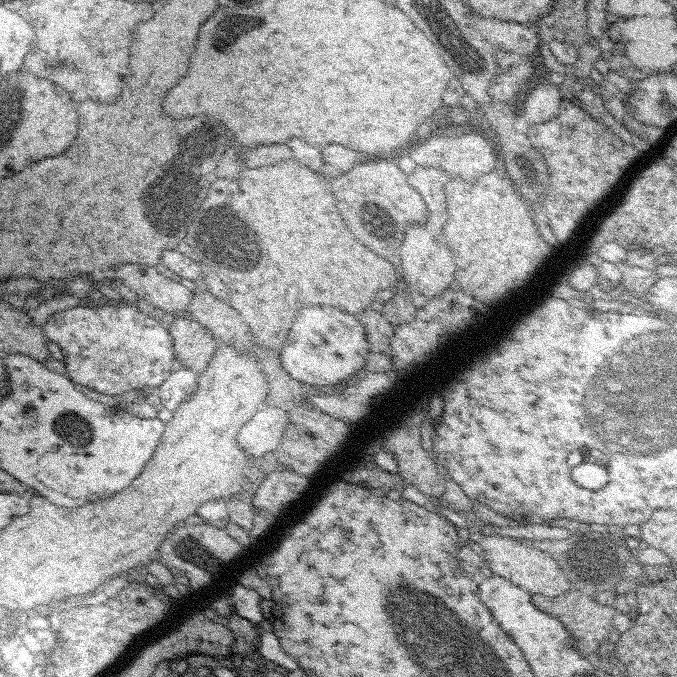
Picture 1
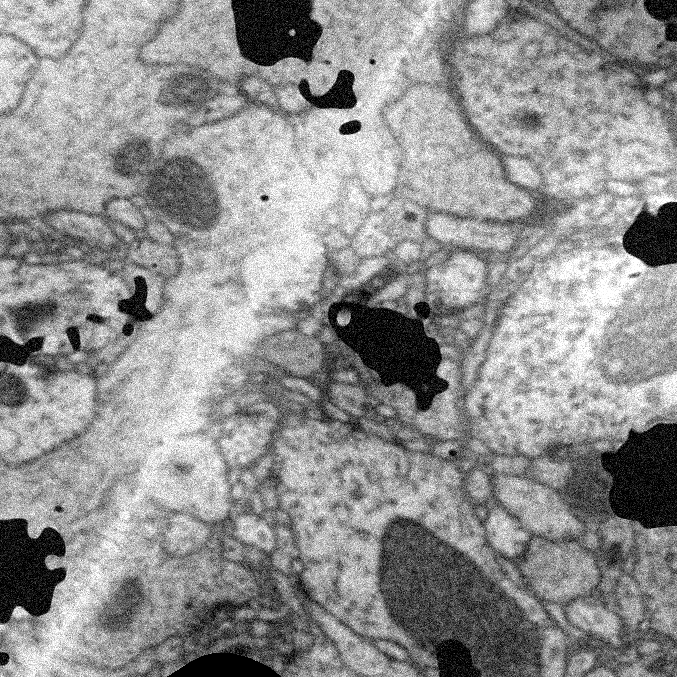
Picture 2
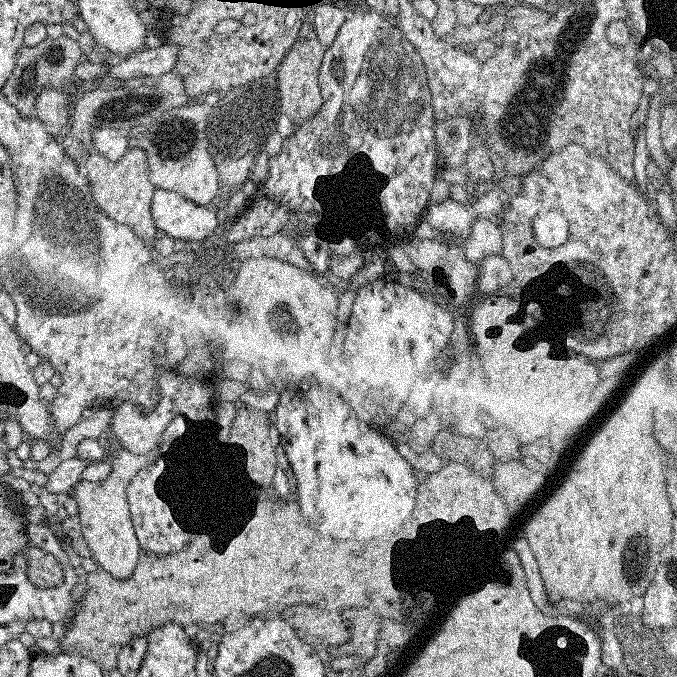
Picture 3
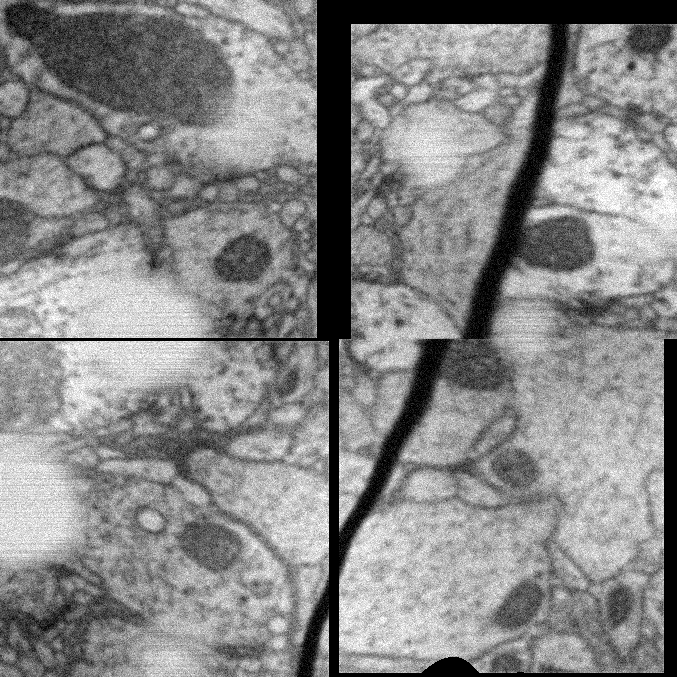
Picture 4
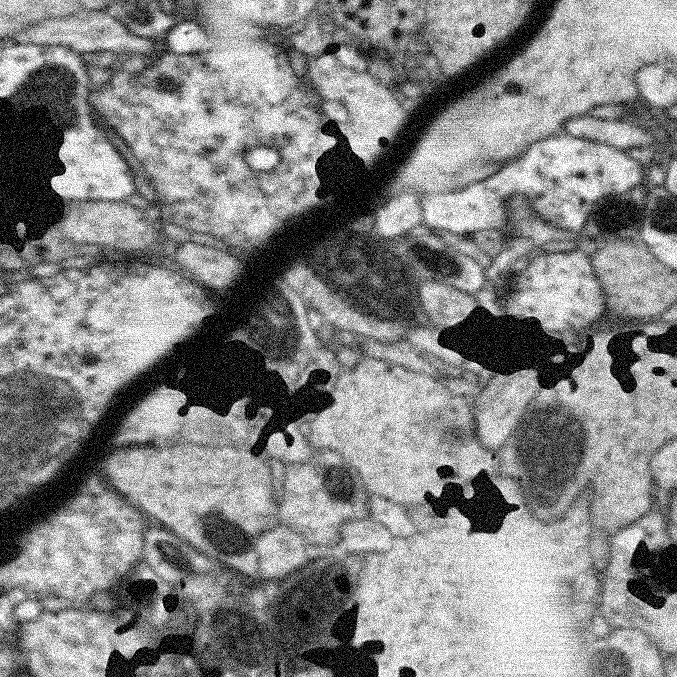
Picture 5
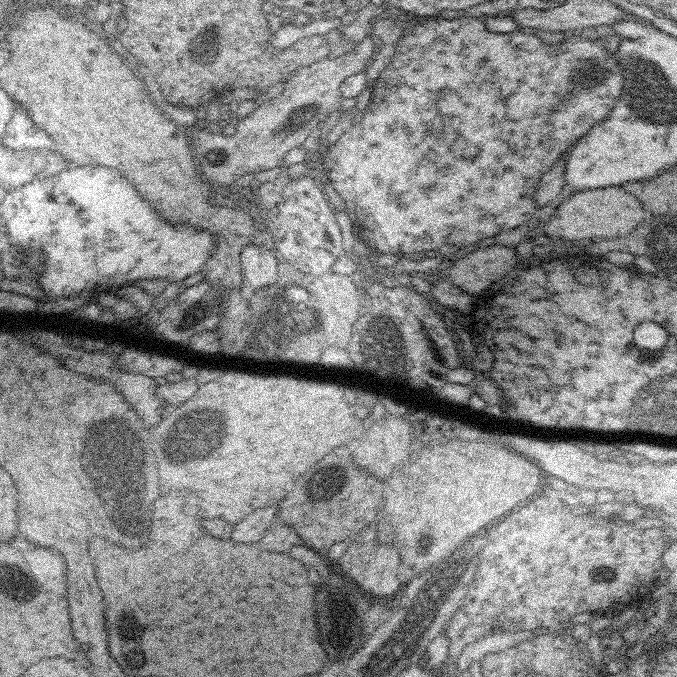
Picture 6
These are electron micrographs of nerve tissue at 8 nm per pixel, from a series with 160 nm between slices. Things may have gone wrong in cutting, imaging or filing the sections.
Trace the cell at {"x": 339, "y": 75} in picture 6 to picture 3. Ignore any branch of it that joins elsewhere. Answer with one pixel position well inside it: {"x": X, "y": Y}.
{"x": 108, "y": 528}

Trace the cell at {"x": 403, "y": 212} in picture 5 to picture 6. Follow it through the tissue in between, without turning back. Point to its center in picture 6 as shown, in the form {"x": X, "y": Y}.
{"x": 261, "y": 269}

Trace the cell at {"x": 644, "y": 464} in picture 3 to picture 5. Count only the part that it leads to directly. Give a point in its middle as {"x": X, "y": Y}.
{"x": 439, "y": 618}

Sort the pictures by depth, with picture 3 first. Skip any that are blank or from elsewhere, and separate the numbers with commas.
3, 4, 2, 1, 6, 5

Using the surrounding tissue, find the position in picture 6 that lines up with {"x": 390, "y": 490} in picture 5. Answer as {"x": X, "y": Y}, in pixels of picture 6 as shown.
{"x": 275, "y": 486}

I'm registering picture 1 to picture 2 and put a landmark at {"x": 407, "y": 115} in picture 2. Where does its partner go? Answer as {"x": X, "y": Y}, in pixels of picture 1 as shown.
{"x": 455, "y": 191}

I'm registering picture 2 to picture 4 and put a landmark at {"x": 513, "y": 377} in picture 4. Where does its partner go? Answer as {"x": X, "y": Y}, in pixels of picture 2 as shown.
{"x": 143, "y": 161}

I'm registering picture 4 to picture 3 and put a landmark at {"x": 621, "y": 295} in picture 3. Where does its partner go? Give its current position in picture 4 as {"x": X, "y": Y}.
{"x": 221, "y": 588}

